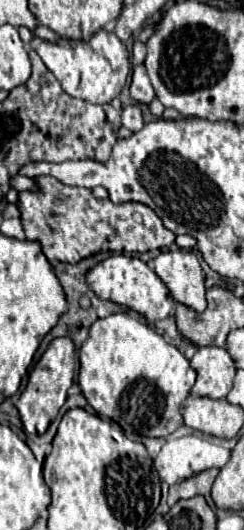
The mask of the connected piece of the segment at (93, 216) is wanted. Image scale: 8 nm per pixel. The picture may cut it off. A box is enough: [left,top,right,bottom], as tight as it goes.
[19,175,175,263]

